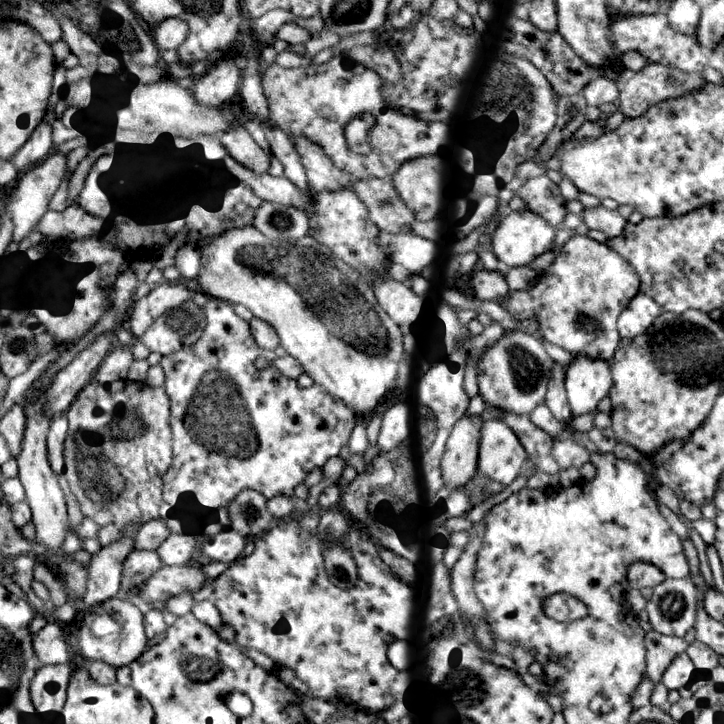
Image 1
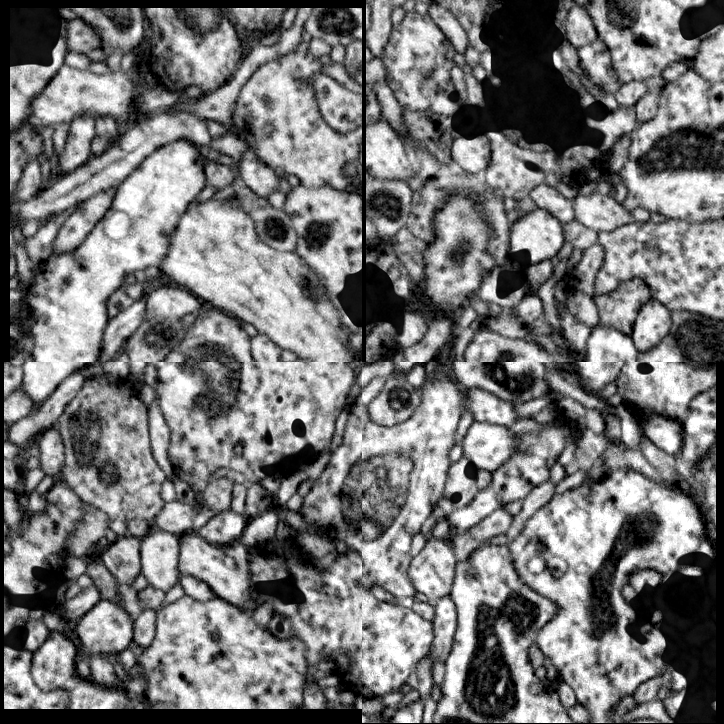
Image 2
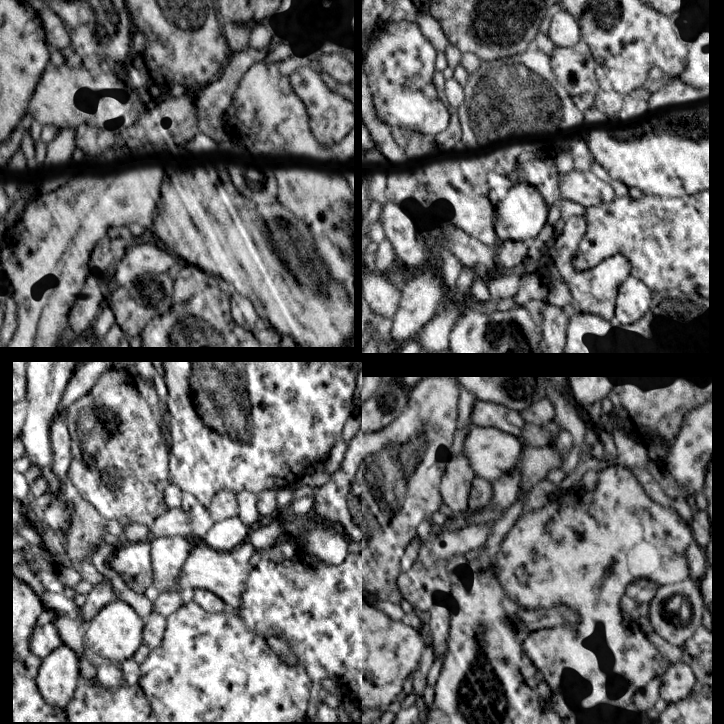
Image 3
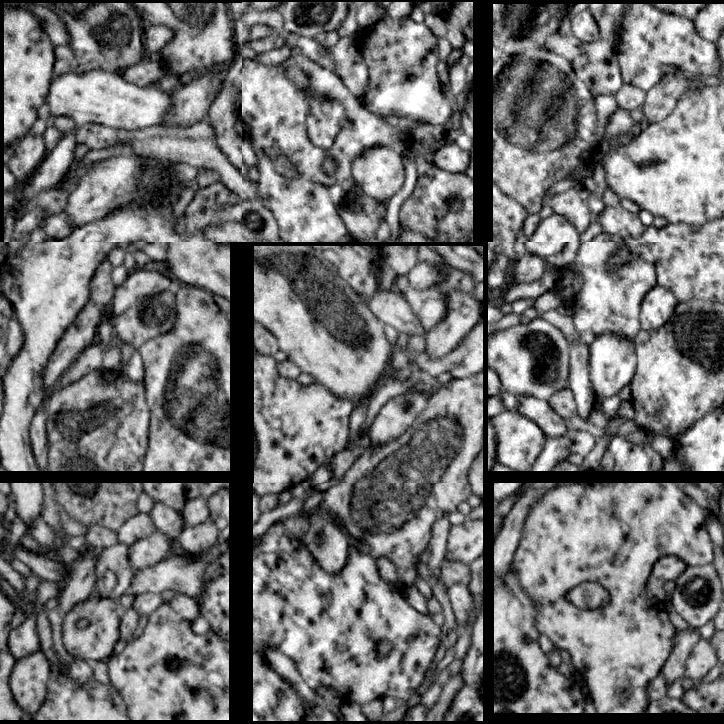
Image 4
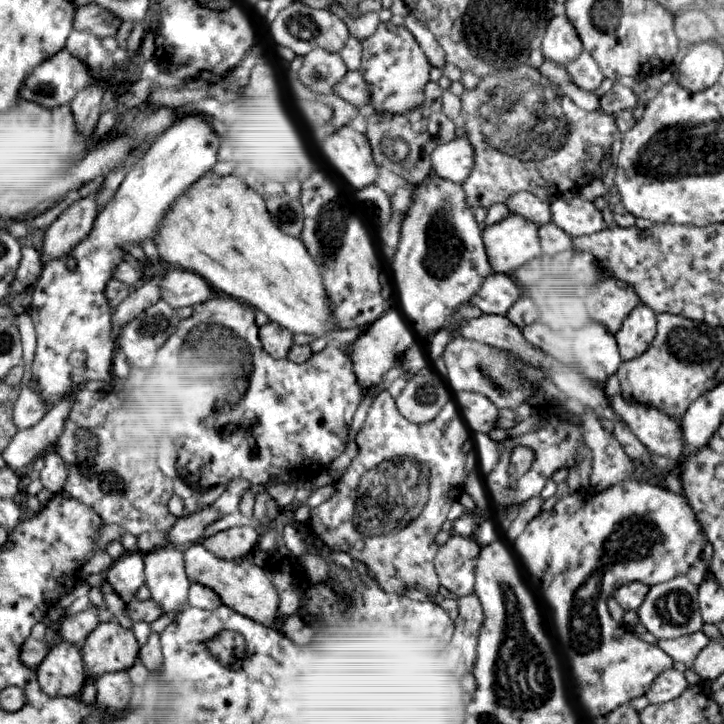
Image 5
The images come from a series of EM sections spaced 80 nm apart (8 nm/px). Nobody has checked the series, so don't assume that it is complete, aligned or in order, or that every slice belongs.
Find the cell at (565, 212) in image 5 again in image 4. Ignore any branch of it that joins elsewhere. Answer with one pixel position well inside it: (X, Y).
(616, 222)

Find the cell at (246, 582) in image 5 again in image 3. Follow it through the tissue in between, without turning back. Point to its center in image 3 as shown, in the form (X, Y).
(223, 574)

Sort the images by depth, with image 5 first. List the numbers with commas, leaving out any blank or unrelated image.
5, 2, 3, 4, 1

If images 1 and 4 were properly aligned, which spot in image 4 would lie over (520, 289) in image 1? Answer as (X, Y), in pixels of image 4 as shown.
(548, 279)

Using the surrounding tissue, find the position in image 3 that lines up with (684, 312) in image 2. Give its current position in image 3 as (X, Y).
(663, 290)

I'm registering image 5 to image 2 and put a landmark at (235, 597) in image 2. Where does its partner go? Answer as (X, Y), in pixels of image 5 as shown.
(245, 607)

